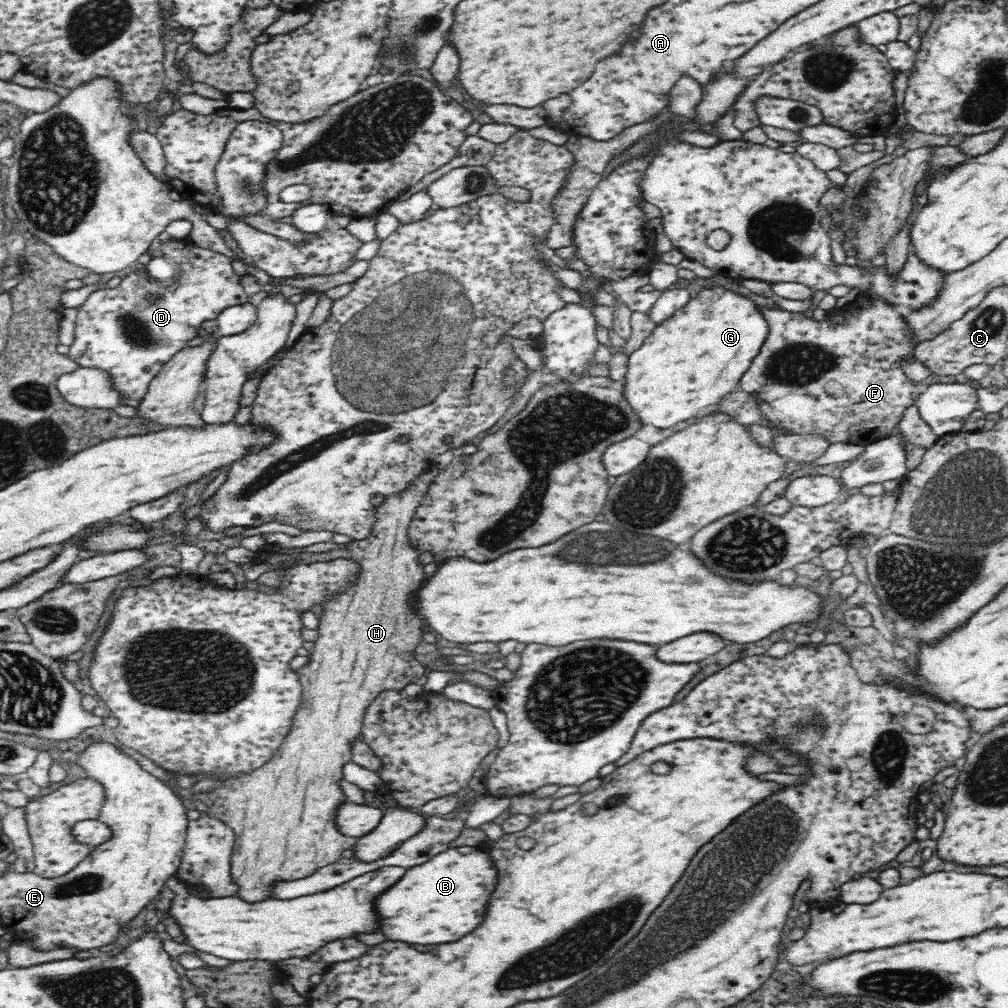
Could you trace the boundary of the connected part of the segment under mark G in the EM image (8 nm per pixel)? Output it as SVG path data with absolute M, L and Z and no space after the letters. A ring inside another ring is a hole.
M706 286L702 288L690 302L686 303L684 308L678 308L670 318L663 320L652 331L652 334L644 339L642 346L638 350L633 350L634 352L628 356L628 370L626 370L626 374L624 374L624 379L622 380L623 395L628 406L640 421L640 424L668 431L672 430L680 422L696 420L705 410L717 405L722 398L726 397L739 384L742 375L750 368L752 360L760 352L760 347L767 337L768 328L766 326L766 321L761 317L757 311L756 304L750 298L722 286Z

